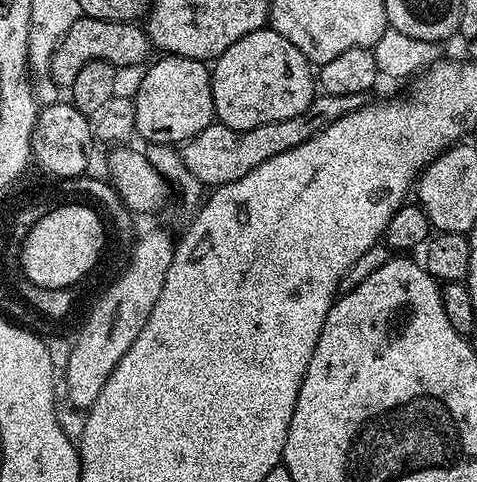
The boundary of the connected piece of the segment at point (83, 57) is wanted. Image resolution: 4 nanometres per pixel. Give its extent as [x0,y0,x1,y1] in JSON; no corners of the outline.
[47,16,154,88]

